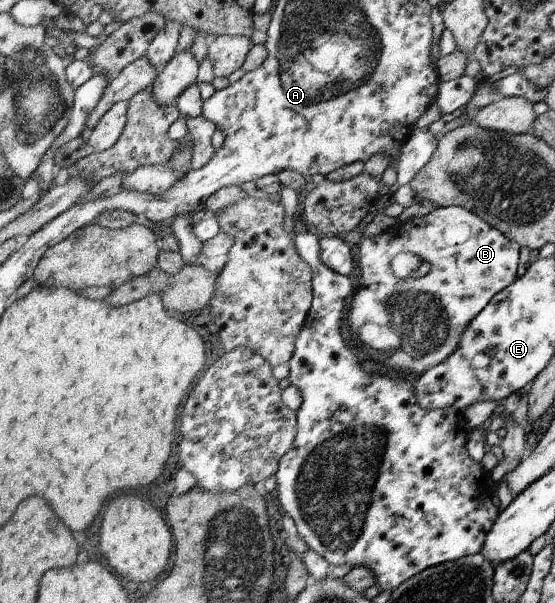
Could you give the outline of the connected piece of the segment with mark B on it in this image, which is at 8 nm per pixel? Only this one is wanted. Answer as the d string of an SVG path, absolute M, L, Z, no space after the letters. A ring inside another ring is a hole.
M461 206L436 208L420 218L413 218L399 223L395 230L387 233L363 237L357 244L359 287L351 300L351 309L347 316L347 331L352 345L366 359L395 369L418 373L419 375L439 366L453 354L464 339L467 327L477 318L499 291L505 290L517 279L517 261L519 261L519 244L510 240L498 229L492 228L481 216ZM397 253L413 253L421 263L427 261L430 271L419 278L402 279L391 268L391 261ZM369 351L379 353L369 357Z

